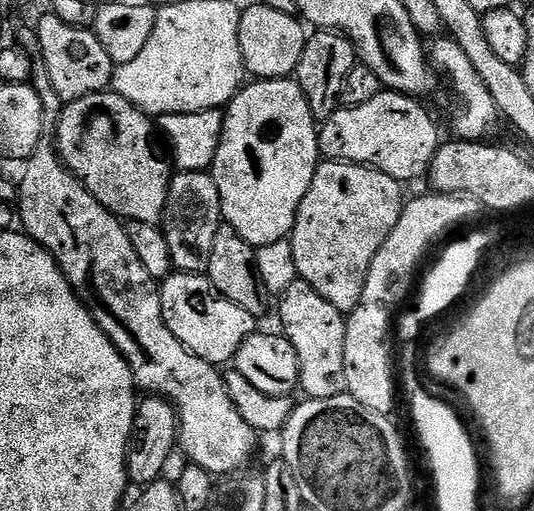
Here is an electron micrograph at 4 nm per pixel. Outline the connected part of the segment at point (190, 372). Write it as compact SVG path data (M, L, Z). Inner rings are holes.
M43 142L30 159L25 161L22 181L16 184L16 216L21 231L32 237L46 253L60 266L66 281L74 288L74 293L92 314L92 318L108 334L116 350L128 362L134 375L135 385L143 388L143 393L161 396L170 401L178 411L178 443L181 451L186 451L186 460L200 466L211 477L226 478L238 474L254 456L258 448L259 433L240 416L233 405L223 380L223 373L204 358L196 358L168 330L162 317L162 293L159 285L140 266L132 242L128 242L125 223L110 213L84 185L75 178L58 154L53 143Z

